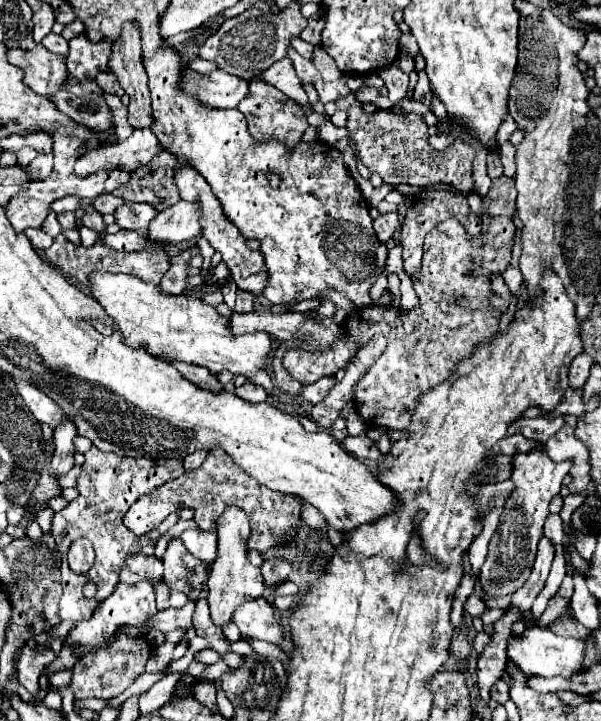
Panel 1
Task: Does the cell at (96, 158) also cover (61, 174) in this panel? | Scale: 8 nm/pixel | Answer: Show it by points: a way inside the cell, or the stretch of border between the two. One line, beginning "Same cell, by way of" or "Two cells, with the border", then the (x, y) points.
Two cells, with the border (100, 145), (97, 148), (85, 151), (77, 159), (77, 162), (74, 164), (74, 172), (80, 178), (94, 176), (95, 173), (102, 171), (109, 172)

